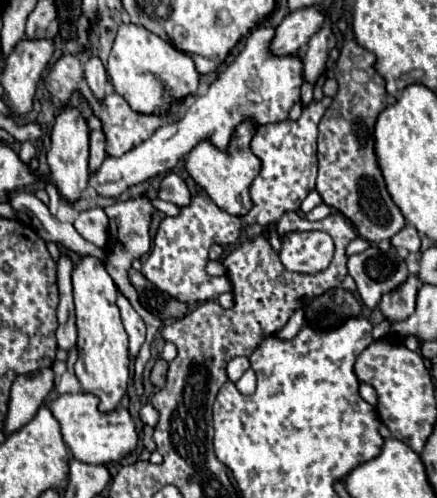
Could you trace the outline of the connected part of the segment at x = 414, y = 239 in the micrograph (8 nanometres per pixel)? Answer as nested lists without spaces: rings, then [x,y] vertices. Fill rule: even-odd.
[[[406,225],[400,233],[396,233],[396,235],[390,239],[390,243],[392,243],[394,247],[404,247],[404,249],[408,249],[408,251],[412,251],[412,253],[416,253],[416,251],[420,249],[418,231],[416,231],[416,227],[412,227],[412,225]]]

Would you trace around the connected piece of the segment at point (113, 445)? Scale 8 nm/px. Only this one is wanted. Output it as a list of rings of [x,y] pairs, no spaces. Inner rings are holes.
[[[80,391],[80,393],[58,395],[56,401],[52,401],[48,407],[54,413],[54,417],[58,419],[64,441],[70,447],[72,455],[82,463],[104,465],[110,461],[120,461],[122,457],[132,453],[138,445],[138,433],[136,433],[136,425],[134,425],[134,419],[128,409],[116,407],[114,411],[100,413],[98,403],[100,403],[100,399],[96,395]]]

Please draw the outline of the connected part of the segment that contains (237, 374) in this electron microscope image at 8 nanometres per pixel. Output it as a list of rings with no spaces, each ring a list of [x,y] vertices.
[[[236,357],[236,359],[232,359],[232,361],[228,363],[228,367],[226,367],[228,381],[236,383],[236,381],[242,377],[242,373],[248,369],[248,367],[250,367],[250,363],[248,363],[248,357]]]

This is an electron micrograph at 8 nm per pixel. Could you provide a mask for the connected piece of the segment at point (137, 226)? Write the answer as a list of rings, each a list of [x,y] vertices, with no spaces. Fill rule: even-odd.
[[[140,195],[140,197],[134,197],[134,199],[128,199],[128,201],[118,201],[110,207],[104,209],[106,215],[110,217],[110,229],[108,229],[108,243],[106,243],[106,249],[108,249],[108,255],[106,255],[106,271],[112,275],[112,279],[116,281],[118,289],[122,291],[122,295],[130,301],[130,305],[140,313],[140,317],[144,319],[146,323],[146,341],[134,361],[134,391],[136,395],[144,395],[144,385],[142,385],[142,375],[144,375],[144,365],[148,363],[150,359],[150,343],[156,335],[156,331],[162,327],[162,319],[158,319],[156,315],[152,315],[150,311],[146,311],[140,301],[138,301],[138,295],[136,295],[136,289],[132,287],[132,283],[128,281],[128,269],[131,268],[133,260],[144,257],[150,247],[152,247],[152,237],[150,237],[150,223],[152,223],[152,213],[156,211],[156,207],[152,205],[150,197],[146,195]]]

